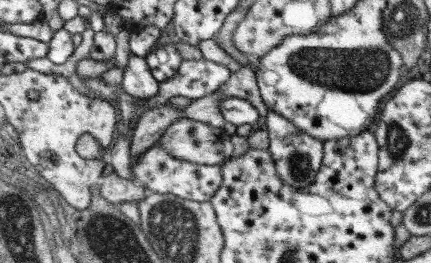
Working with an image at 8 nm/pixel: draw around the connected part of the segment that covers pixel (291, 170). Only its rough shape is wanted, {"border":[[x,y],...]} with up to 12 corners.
{"border":[[270,108],[262,127],[279,178],[313,184],[324,141]]}

